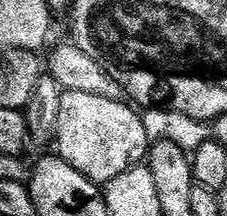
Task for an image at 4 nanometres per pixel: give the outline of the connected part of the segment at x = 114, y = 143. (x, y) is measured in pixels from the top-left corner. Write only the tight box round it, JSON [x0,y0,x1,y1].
[54,91,149,186]

